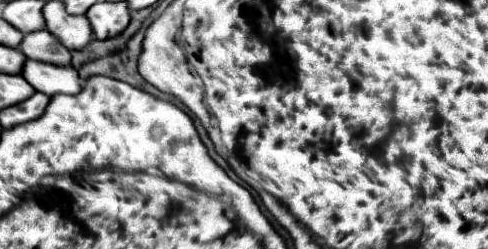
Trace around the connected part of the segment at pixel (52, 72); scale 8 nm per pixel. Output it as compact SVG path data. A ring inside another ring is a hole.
M26 59L24 69L22 69L24 79L40 93L46 95L76 95L82 89L82 81L78 77L78 71L68 65L68 67L52 67L50 63L40 63L34 59Z

